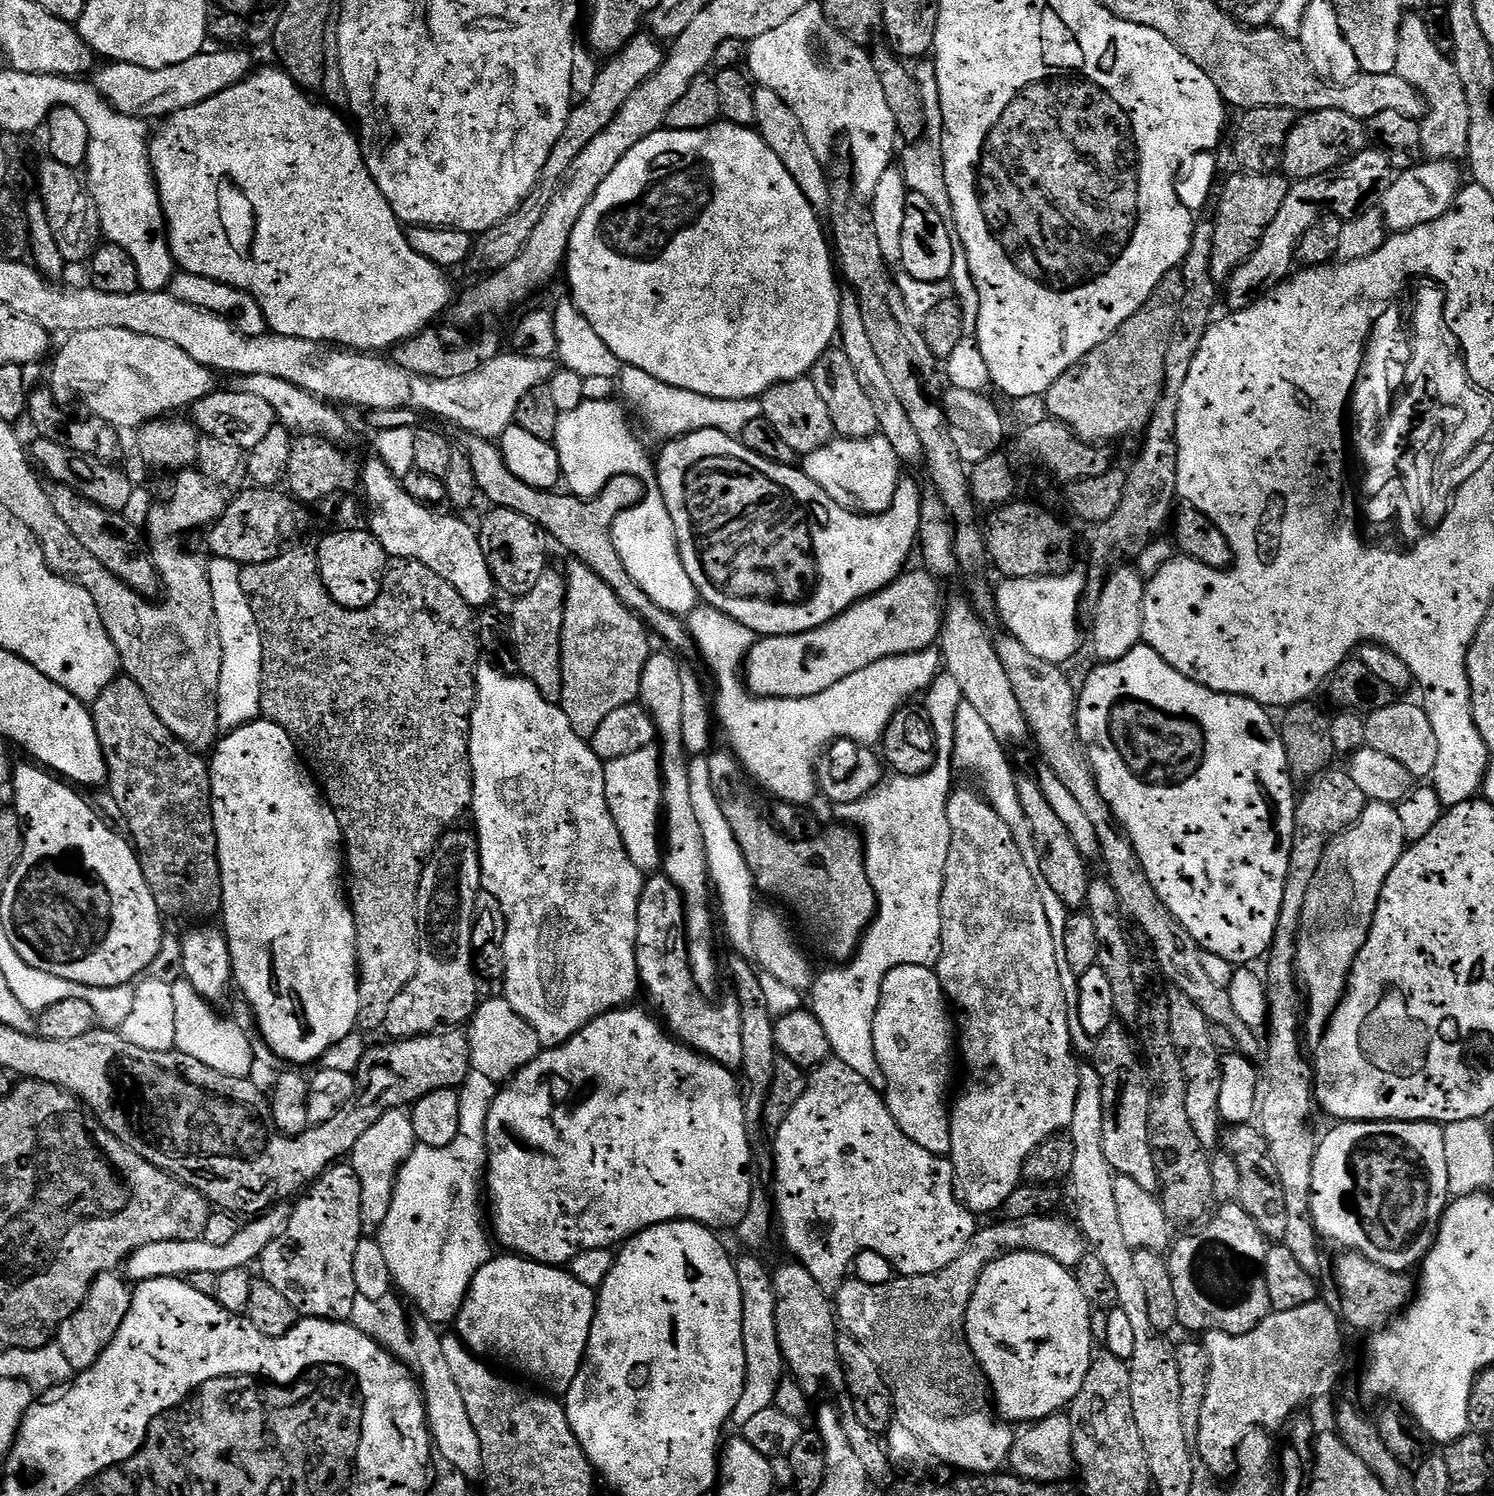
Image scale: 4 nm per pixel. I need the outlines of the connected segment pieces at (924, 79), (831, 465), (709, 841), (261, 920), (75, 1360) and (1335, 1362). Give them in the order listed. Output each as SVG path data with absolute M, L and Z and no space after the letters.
M930 58L919 59L915 64L917 65L913 65L912 71L916 84L918 84L924 107L926 131L924 139L909 143L903 147L900 154L900 159L902 158L900 169L909 191L922 194L934 206L938 214L942 216L948 229L953 229L955 224L953 222L952 203L950 202L944 174L944 123L942 122L942 104L938 89L937 66L935 61Z
M881 434L861 440L833 438L826 446L807 453L803 460L804 473L818 486L822 486L822 490L826 490L826 494L830 494L838 506L869 516L877 516L890 507L894 502L896 487L902 479L902 463L898 454Z
M702 754L697 760L693 759L688 766L690 778L691 801L694 804L695 817L698 825L701 826L702 839L705 842L705 854L708 862L708 875L710 877L711 887L714 889L714 896L720 899L720 914L718 916L724 919L724 932L728 935L730 943L736 947L735 951L740 954L751 953L752 950L752 922L756 917L758 907L758 889L756 880L750 874L750 866L746 866L746 858L742 854L742 850L738 846L738 842L734 838L733 832L730 830L730 822L726 822L726 817L722 814L722 806L718 806L718 798L714 798L714 786L710 786L710 762L708 756Z
M257 718L241 728L235 728L219 737L210 756L212 774L212 813L218 842L218 858L222 874L222 931L228 939L228 949L232 959L232 979L235 987L240 987L239 995L247 1001L255 1016L255 1027L264 1035L268 1048L280 1060L289 1060L289 1065L312 1064L319 1056L324 1056L335 1044L340 1044L358 1024L360 1009L360 981L358 979L358 961L356 958L356 923L352 905L346 895L346 888L340 885L342 876L342 837L340 823L334 810L322 795L322 789L306 767L297 752L290 734L282 730L272 720Z
M116 1272L100 1274L91 1284L82 1306L66 1322L60 1324L56 1343L74 1372L88 1369L121 1328L132 1301L132 1292L127 1286L127 1281Z
M1317 1302L1298 1306L1298 1310L1273 1311L1254 1330L1241 1336L1225 1332L1209 1332L1203 1337L1202 1347L1208 1353L1208 1389L1202 1402L1198 1425L1198 1456L1216 1478L1231 1477L1235 1464L1236 1447L1252 1429L1273 1430L1287 1425L1292 1416L1307 1409L1311 1400L1320 1400L1332 1392L1336 1375L1340 1372L1340 1328L1342 1320L1333 1305Z

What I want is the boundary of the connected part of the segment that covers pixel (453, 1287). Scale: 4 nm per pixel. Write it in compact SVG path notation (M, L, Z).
M472 1072L458 1091L460 1125L454 1142L441 1148L421 1144L416 1146L410 1158L406 1158L396 1179L390 1214L386 1214L386 1222L378 1225L378 1239L382 1246L382 1255L386 1257L386 1266L390 1266L393 1285L397 1289L401 1288L399 1291L417 1304L418 1312L437 1326L451 1325L455 1321L470 1290L474 1274L478 1274L478 1270L482 1270L486 1262L494 1259L494 1240L486 1223L485 1205L484 1208L480 1205L480 1192L482 1196L482 1181L486 1176L488 1162L488 1146L484 1131L498 1084L497 1081L486 1078L486 1074Z

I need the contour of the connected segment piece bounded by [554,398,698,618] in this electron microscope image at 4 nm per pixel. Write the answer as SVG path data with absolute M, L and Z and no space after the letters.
M586 398L578 410L560 413L558 422L558 434L555 438L555 446L560 459L560 471L563 483L567 491L574 496L590 497L599 496L600 491L615 476L633 476L644 485L644 496L640 503L621 512L614 522L614 546L618 546L618 554L622 557L622 563L626 570L630 570L630 578L650 594L650 598L662 610L673 612L675 616L687 617L687 612L692 612L698 605L698 593L694 582L690 582L690 574L686 574L686 566L682 566L682 558L678 550L678 542L674 534L674 522L670 522L670 510L666 510L666 502L660 493L660 487L656 485L656 470L653 457L648 457L646 449L640 445L638 437L632 433L628 425L628 416L612 400L592 400Z

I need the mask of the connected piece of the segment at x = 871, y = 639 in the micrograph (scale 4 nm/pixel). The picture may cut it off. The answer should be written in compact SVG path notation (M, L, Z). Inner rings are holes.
M905 571L893 584L872 596L867 596L865 600L859 600L841 616L835 616L821 628L793 636L766 636L757 639L743 663L743 678L749 691L757 698L809 698L810 695L822 693L836 682L841 682L842 678L865 669L879 659L931 649L940 639L945 605L942 602L940 604L941 581L927 571L919 571Z

